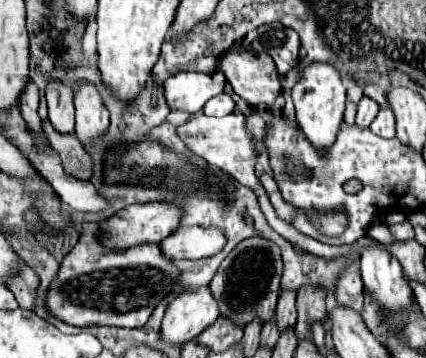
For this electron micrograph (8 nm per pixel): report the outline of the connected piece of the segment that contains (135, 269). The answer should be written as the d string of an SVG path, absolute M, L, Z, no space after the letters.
M101 221L81 223L77 245L65 255L53 285L49 285L47 313L75 327L143 327L157 303L171 291L179 269L159 253L157 243L145 243L125 251L105 249L97 235L99 227Z

